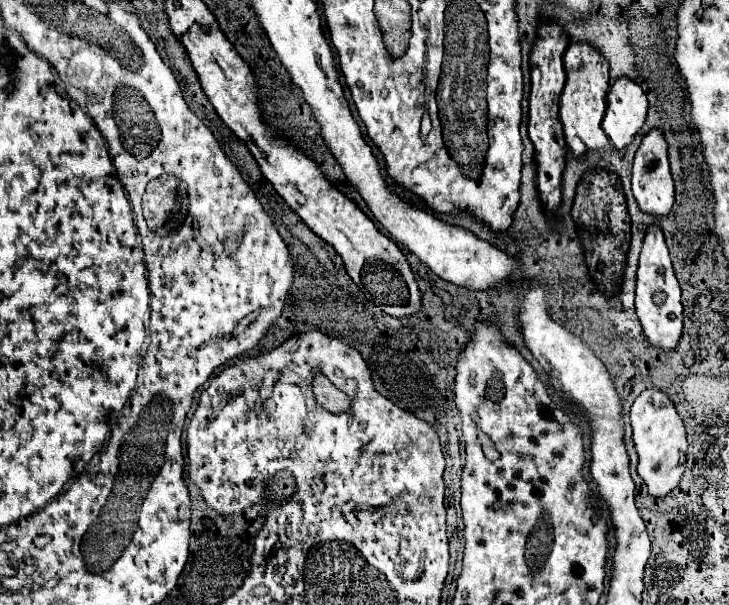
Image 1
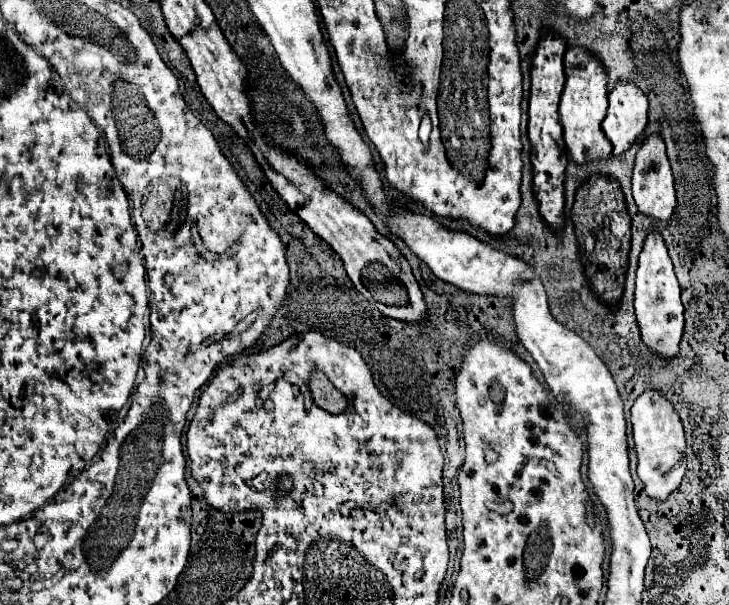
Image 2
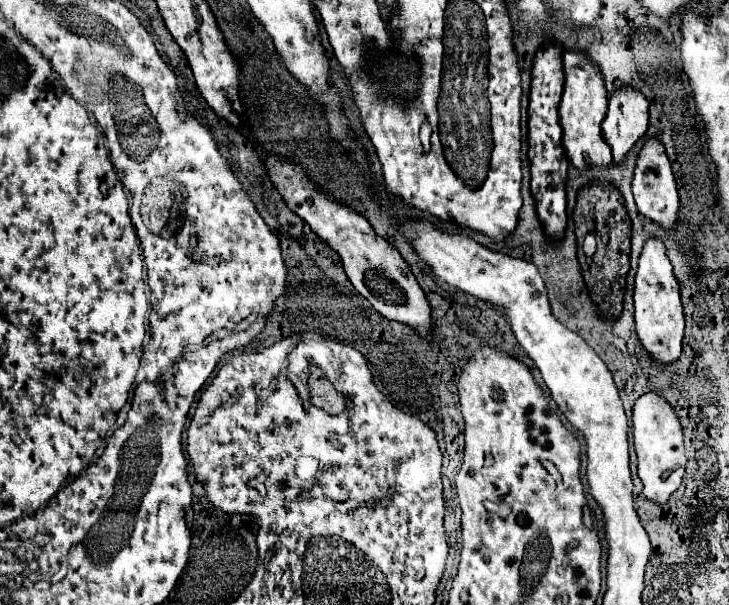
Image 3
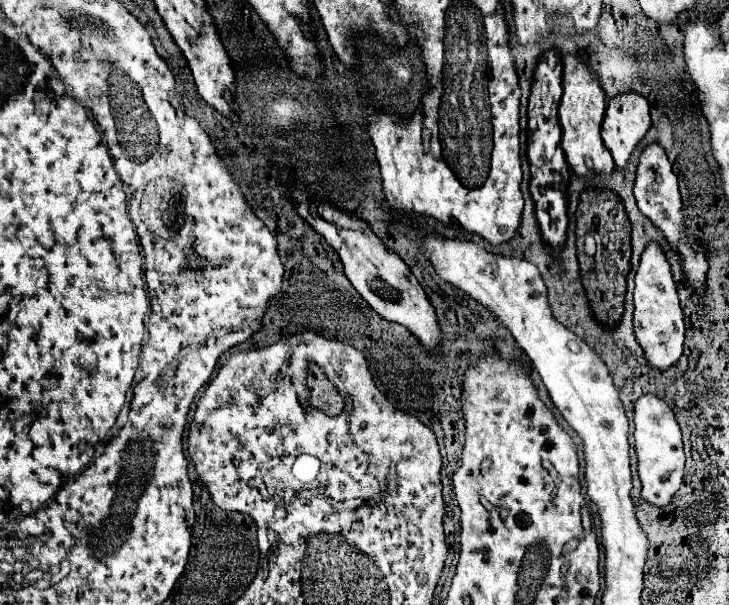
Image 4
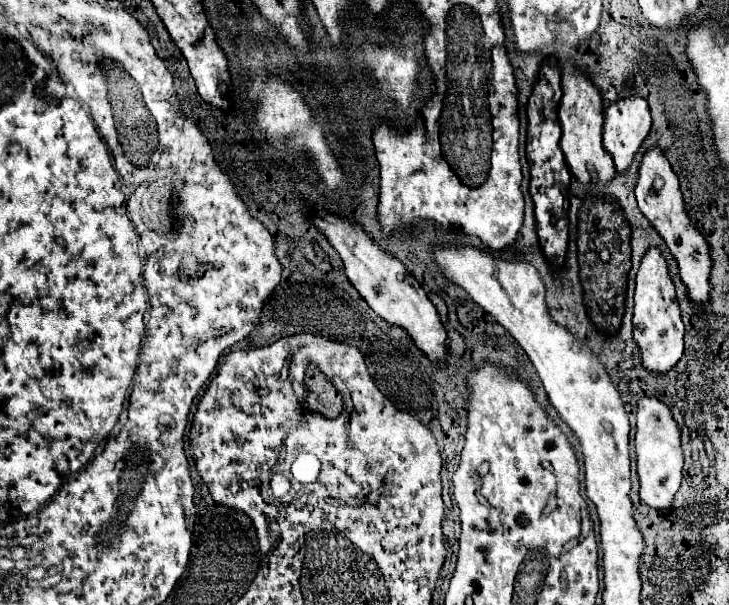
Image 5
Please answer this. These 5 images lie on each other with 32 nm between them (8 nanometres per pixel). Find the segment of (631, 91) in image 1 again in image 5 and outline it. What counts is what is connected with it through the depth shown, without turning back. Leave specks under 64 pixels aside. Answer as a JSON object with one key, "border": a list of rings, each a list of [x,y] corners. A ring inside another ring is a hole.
{"border":[[[630,96],[608,106],[602,138],[618,172],[624,172],[630,166],[634,154],[650,132],[650,124],[648,102],[640,96]]]}

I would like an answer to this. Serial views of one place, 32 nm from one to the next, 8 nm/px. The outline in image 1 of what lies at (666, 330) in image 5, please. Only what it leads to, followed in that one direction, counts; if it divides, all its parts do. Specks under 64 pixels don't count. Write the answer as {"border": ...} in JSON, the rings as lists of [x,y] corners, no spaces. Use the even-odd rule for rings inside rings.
{"border":[[[656,224],[648,226],[642,252],[640,252],[640,266],[638,266],[638,280],[636,280],[636,314],[652,346],[660,346],[664,350],[676,348],[682,334],[680,286],[674,276],[672,262],[668,260],[668,246],[664,242],[664,234]]]}

